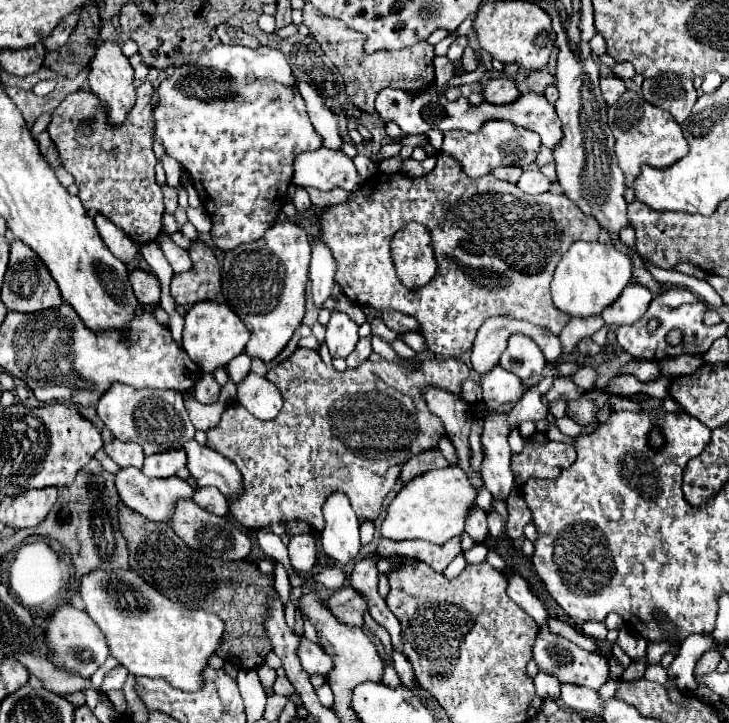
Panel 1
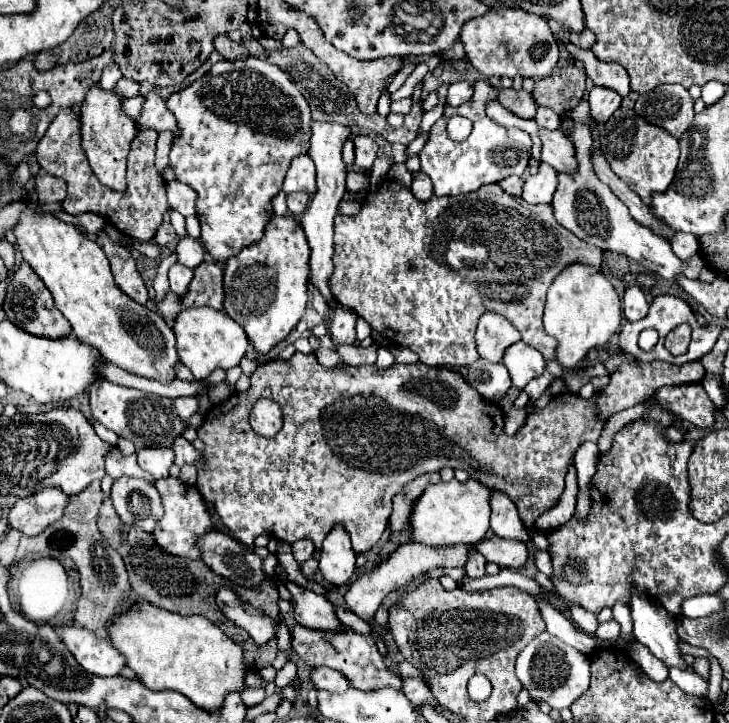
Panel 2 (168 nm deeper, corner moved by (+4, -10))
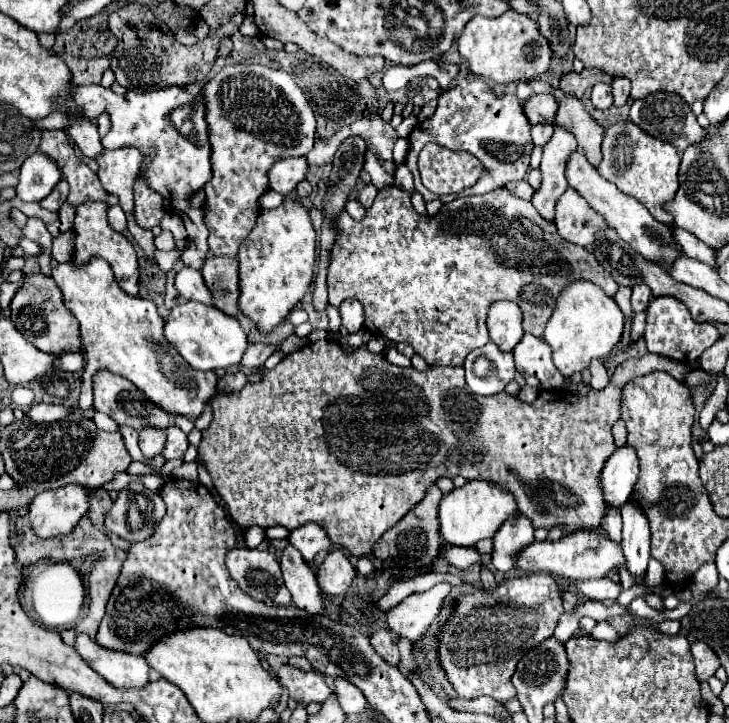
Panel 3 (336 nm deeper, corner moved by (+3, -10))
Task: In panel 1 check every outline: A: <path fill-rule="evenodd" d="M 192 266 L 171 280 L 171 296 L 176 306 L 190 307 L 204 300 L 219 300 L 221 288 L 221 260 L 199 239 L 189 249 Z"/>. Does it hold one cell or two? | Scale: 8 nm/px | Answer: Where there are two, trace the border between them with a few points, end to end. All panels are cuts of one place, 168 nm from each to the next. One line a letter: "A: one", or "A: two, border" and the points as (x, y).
A: one

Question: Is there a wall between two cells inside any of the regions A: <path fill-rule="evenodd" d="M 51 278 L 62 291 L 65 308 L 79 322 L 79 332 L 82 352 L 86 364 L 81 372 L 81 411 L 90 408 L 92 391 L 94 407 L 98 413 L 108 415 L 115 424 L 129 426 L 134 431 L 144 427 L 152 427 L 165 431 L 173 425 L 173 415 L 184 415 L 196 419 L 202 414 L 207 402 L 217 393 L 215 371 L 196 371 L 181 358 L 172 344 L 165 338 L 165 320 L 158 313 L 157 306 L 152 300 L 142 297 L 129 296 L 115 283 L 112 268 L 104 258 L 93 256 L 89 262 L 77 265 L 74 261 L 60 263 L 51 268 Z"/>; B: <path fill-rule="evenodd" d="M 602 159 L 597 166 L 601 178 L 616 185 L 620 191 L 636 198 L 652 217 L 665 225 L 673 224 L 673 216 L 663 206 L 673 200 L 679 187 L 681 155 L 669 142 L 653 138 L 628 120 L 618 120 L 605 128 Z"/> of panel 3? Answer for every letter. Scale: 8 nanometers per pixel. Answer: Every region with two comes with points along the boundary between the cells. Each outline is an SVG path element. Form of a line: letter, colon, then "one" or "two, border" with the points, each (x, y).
A: two, border (93, 390), (91, 379), (103, 368), (129, 379), (153, 403), (156, 403), (172, 415)
B: one

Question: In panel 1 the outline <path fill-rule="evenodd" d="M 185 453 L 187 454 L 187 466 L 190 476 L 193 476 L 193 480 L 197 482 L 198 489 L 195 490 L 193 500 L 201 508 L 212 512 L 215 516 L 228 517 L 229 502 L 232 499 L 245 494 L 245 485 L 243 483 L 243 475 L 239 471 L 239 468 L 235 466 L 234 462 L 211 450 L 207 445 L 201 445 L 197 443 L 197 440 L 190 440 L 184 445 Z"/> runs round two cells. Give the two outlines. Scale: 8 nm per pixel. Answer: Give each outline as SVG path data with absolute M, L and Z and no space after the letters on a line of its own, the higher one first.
M195 439L186 442L184 450L187 454L186 468L198 488L218 488L228 502L245 494L243 475L234 462Z
M198 488L195 490L192 498L195 500L197 505L208 510L208 512L212 512L215 516L228 517L230 515L229 502L225 496L219 492L218 488Z

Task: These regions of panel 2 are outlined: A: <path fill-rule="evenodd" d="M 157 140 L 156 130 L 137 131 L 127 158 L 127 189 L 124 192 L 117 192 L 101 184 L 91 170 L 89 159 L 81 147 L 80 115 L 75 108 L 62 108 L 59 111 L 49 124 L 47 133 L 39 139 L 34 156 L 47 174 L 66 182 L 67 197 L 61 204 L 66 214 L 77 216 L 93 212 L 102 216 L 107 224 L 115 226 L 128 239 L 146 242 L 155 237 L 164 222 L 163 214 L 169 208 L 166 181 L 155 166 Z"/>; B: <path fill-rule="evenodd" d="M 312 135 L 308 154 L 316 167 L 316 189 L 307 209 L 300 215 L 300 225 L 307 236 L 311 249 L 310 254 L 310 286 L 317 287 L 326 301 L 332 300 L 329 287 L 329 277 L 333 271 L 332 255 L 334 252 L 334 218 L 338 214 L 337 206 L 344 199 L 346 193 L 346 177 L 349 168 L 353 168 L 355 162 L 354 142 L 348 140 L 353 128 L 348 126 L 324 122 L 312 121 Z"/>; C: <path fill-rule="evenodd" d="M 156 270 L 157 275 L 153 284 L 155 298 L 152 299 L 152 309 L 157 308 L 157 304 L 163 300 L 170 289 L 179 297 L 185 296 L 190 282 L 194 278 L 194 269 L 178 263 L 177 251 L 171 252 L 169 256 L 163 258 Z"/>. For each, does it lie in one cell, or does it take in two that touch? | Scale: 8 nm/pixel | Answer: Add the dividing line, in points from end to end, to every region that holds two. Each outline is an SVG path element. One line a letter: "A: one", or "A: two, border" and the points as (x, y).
A: one
B: two, border (347, 139), (342, 144), (341, 156), (342, 161), (348, 168)
C: two, border (178, 263), (175, 263), (167, 273), (170, 288)

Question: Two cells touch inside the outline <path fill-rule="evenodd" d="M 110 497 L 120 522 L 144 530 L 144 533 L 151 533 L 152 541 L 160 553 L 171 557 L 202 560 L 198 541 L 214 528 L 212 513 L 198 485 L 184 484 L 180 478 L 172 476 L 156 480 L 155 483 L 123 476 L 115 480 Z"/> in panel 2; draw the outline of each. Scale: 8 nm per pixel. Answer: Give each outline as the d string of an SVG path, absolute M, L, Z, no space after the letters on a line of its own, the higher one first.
M123 476L115 480L110 497L120 522L144 533L153 531L163 518L163 503L152 482Z
M172 476L156 480L154 484L159 491L164 508L163 518L160 518L155 529L150 532L156 549L171 557L202 560L198 541L214 528L211 521L212 513L208 509L208 503L204 500L198 485L184 484L180 478Z

